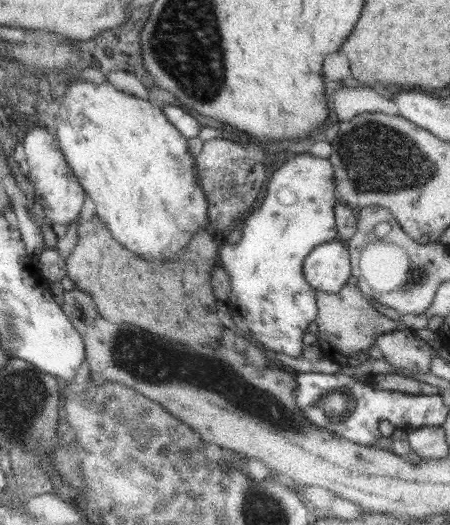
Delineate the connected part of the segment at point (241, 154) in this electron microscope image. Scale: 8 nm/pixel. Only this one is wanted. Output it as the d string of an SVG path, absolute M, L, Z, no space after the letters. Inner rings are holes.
M213 138L205 141L199 154L194 157L196 180L204 190L208 203L207 213L209 227L222 235L228 233L234 226L233 223L242 215L252 211L256 195L260 193L260 185L264 181L264 167L260 161L249 159L244 146L224 138Z

